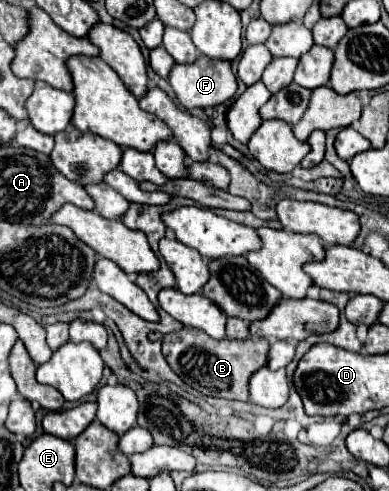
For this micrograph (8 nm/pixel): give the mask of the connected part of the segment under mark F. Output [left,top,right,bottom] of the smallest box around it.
[168,57,236,109]

